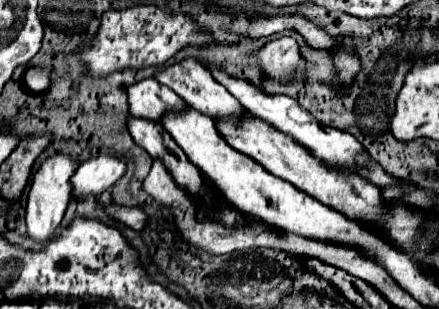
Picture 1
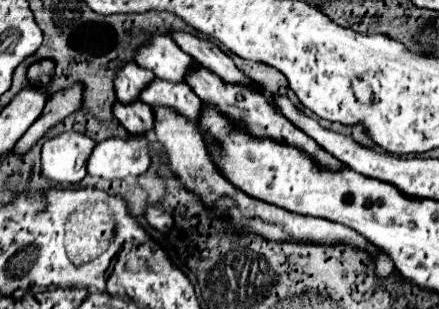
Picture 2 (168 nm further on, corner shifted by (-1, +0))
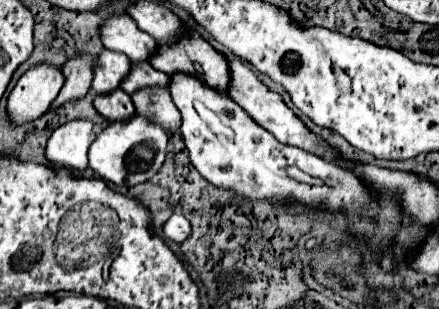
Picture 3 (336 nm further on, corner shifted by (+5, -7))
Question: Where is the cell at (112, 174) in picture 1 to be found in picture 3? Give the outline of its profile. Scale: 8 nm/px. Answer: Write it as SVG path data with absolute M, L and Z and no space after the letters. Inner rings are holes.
M136 112L136 116L128 120L116 120L108 124L100 136L92 142L88 150L90 168L106 182L112 182L116 186L134 186L148 182L162 166L168 150L168 130L162 128L152 116L142 116ZM126 156L126 166L124 166Z

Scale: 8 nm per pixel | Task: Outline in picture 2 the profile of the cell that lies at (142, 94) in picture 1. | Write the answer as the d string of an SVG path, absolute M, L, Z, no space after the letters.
M128 63L120 69L120 73L116 75L116 99L120 103L132 103L140 99L140 93L144 87L150 85L150 81L154 79L152 71L138 67L136 63Z

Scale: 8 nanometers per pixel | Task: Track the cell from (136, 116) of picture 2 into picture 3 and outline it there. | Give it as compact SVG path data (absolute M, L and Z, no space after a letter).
M120 88L110 92L110 96L96 96L94 98L94 108L108 120L108 122L116 122L116 120L126 120L130 116L134 116L134 104L130 100L130 96L126 96L126 92L122 92Z

